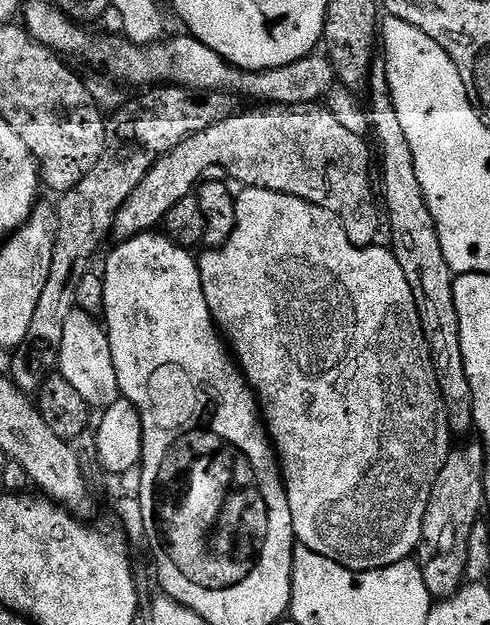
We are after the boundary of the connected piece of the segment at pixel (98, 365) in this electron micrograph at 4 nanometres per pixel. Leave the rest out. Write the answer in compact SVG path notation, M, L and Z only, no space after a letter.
M73 310L62 329L62 346L58 372L86 398L89 409L103 410L121 399L118 386L118 370L114 370L114 354L110 350L107 327L93 313Z

